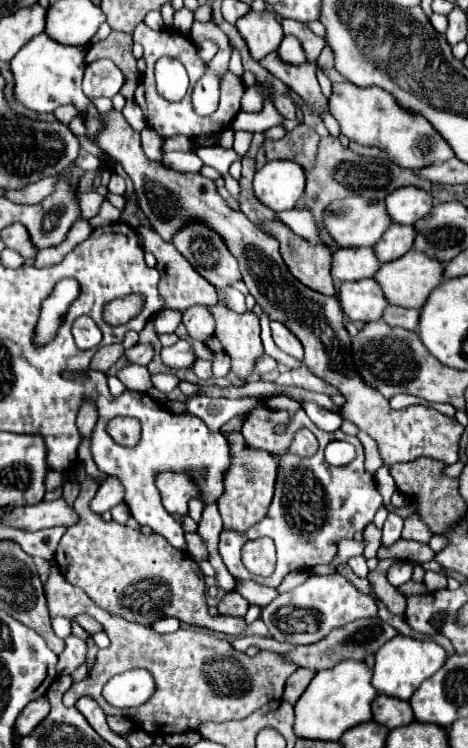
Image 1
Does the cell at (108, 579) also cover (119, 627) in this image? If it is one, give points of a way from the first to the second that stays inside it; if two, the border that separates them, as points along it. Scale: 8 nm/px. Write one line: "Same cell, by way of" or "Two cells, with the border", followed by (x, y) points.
Two cells, with the border (83, 590), (91, 600), (95, 601), (97, 606), (104, 608), (107, 612), (116, 613), (121, 618), (129, 620), (129, 622), (141, 623), (147, 627)

